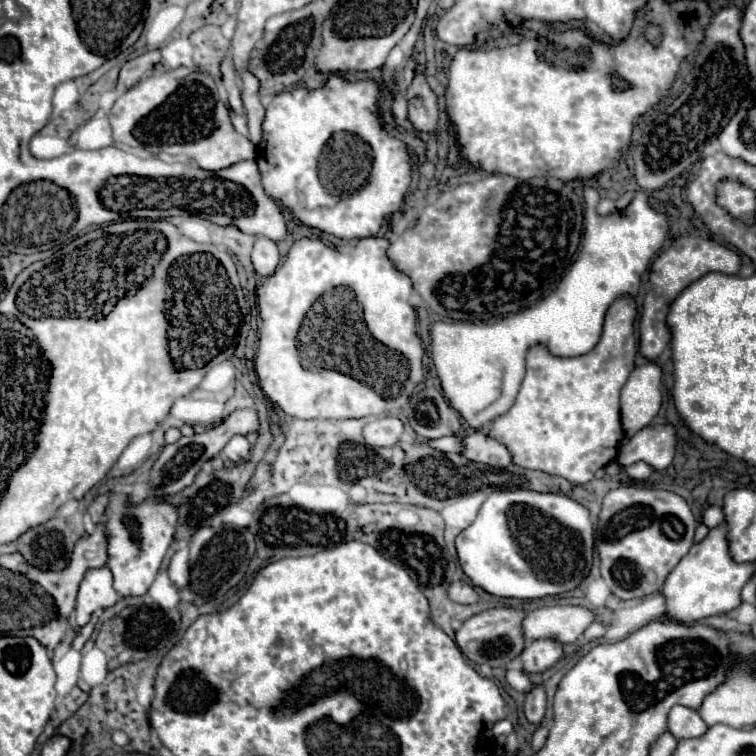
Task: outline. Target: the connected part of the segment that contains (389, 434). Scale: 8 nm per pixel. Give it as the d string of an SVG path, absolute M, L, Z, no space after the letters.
M382 416L382 418L372 418L364 426L364 438L368 444L376 446L394 446L404 432L404 424L396 416Z

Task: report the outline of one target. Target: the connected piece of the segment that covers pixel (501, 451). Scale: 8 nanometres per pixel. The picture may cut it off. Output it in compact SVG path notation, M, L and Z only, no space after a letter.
M474 432L466 438L466 450L464 456L472 462L484 462L494 468L508 468L512 464L512 456L504 444L498 444L498 440L490 440L486 432Z

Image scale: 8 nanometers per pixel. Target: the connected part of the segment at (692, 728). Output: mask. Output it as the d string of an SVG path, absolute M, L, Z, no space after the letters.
M674 706L668 714L668 730L674 734L674 738L696 738L702 736L708 726L700 718L700 714L686 706Z

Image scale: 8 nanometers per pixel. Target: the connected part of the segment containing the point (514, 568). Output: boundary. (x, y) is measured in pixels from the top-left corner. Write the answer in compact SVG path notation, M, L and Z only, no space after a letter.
M494 490L476 520L456 536L456 552L470 582L502 598L544 598L578 588L590 574L594 526L580 502L560 492Z

